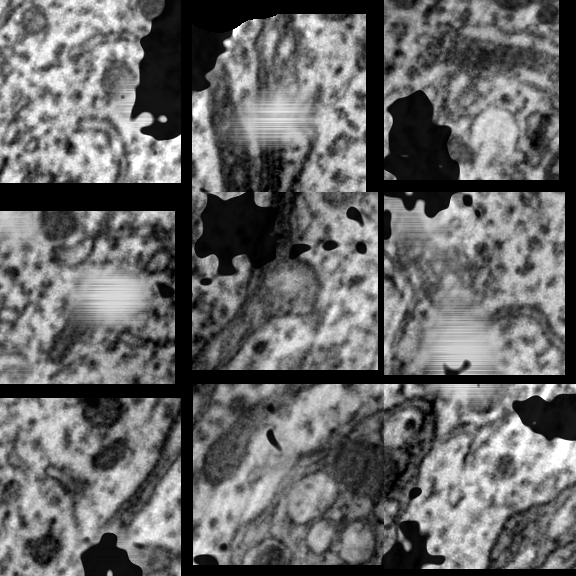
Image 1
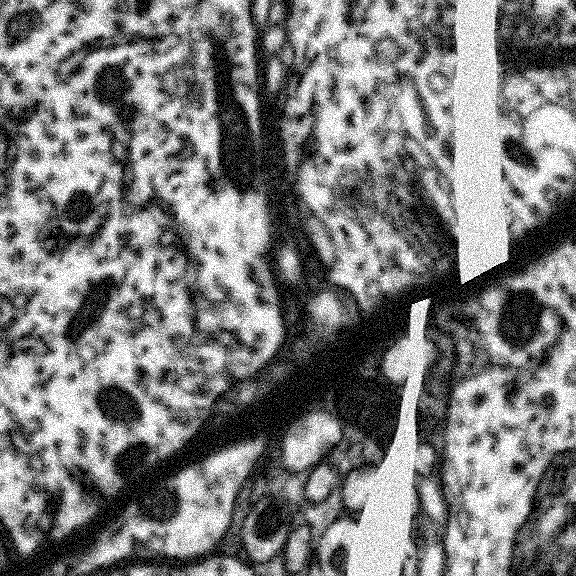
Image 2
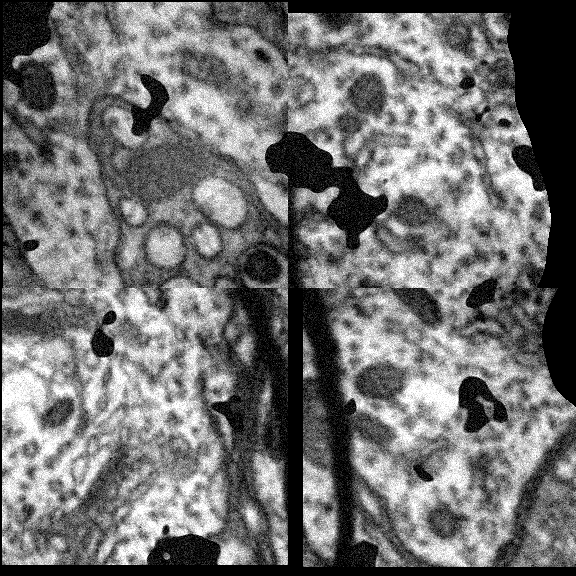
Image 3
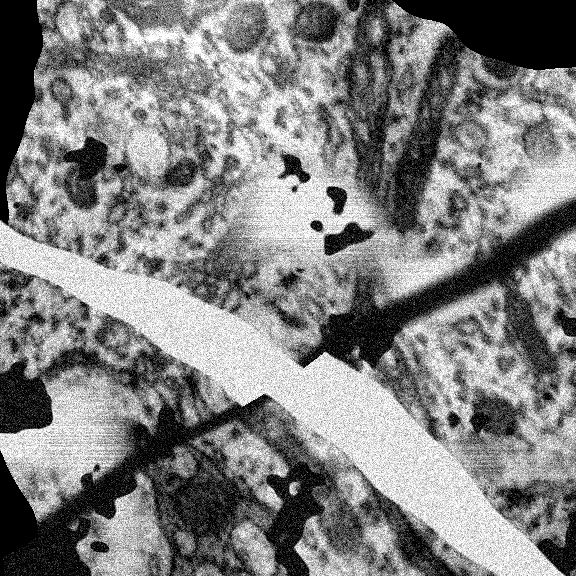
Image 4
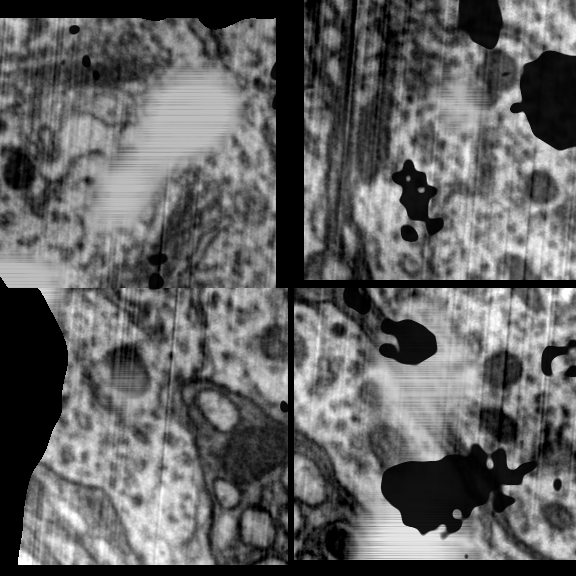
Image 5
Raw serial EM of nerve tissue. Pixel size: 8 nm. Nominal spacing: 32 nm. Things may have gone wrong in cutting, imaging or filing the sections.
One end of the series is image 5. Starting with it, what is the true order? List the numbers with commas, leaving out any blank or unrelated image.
5, 2, 3, 1, 4

